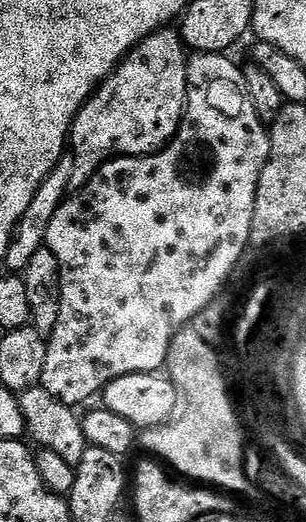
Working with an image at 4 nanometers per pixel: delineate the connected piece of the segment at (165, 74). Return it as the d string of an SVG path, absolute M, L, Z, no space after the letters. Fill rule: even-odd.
M179 29L156 30L149 38L139 42L115 72L88 97L87 104L74 120L70 135L70 187L73 191L83 190L84 185L113 158L139 158L145 154L157 154L176 137L184 119L184 109L188 107L189 57L190 51L185 46Z

